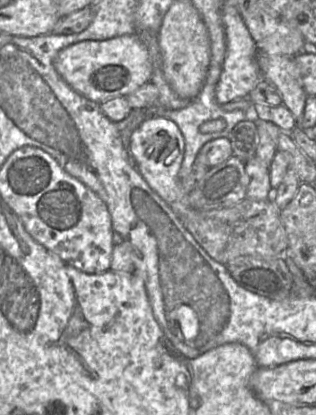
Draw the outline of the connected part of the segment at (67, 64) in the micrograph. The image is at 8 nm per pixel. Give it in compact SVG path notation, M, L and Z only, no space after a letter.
M137 34L123 35L102 41L83 41L61 50L54 61L60 76L78 93L96 103L127 97L152 75L147 47Z

